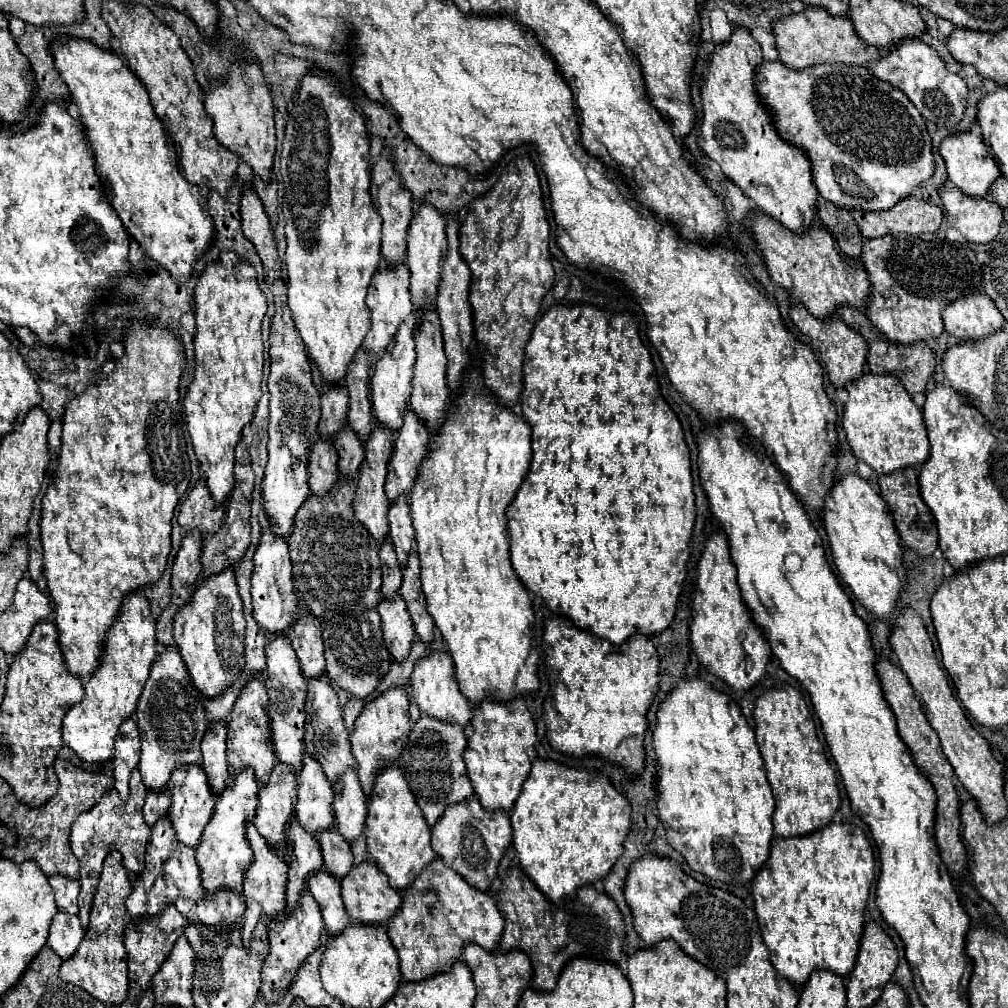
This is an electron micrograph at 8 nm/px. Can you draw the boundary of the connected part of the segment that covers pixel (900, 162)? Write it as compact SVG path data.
M764 61L756 69L754 87L760 103L770 111L778 135L806 153L812 165L812 181L820 197L838 207L886 211L934 173L932 143L920 111L900 89L876 79L868 67L822 63L792 71L780 61Z

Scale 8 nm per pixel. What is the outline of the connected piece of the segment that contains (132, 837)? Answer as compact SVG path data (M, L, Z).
M138 769L132 771L129 781L129 797L126 801L120 799L118 791L112 789L110 793L106 793L100 803L94 805L94 809L80 813L78 819L72 825L70 831L70 847L74 857L80 861L80 921L82 927L88 927L88 915L90 915L90 907L94 901L94 893L100 881L100 873L102 873L102 863L108 857L110 851L120 851L124 855L124 867L132 873L142 873L144 869L144 857L146 857L146 847L150 843L150 827L144 823L142 817L142 805L144 805L144 797L146 797L146 789L140 781L140 773Z

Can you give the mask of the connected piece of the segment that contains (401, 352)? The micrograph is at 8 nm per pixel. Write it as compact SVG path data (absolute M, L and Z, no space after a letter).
M402 323L396 339L392 345L388 345L384 357L376 363L376 373L372 377L372 409L374 409L374 419L376 425L382 425L384 429L398 431L402 427L402 417L408 409L410 393L412 393L412 375L414 375L414 337L412 337L412 327Z

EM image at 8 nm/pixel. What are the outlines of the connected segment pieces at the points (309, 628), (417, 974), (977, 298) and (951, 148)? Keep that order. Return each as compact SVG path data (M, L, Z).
M300 611L298 621L288 631L288 639L292 641L292 647L300 661L302 675L306 679L322 677L326 673L326 661L322 647L322 627L318 619L308 611Z
M434 859L418 877L416 881L404 889L402 893L402 907L398 909L398 913L388 921L386 925L388 929L388 937L392 941L392 945L398 949L400 955L400 971L402 971L402 979L406 983L410 981L422 981L428 977L434 977L438 973L446 973L452 969L452 965L456 961L462 959L462 949L468 943L476 943L486 951L492 951L498 947L498 941L502 937L502 929L504 929L504 919L494 903L494 899L484 893L474 889L472 885L468 885L454 869L450 869L442 859Z
M970 293L942 311L946 331L958 339L982 339L1004 325L1002 313L984 293Z
M964 131L964 133L956 133L956 135L946 137L940 143L938 153L942 155L942 159L946 163L948 179L970 197L984 197L988 193L990 185L1000 177L1000 169L996 165L996 161L992 159L982 137L976 135L974 131Z

